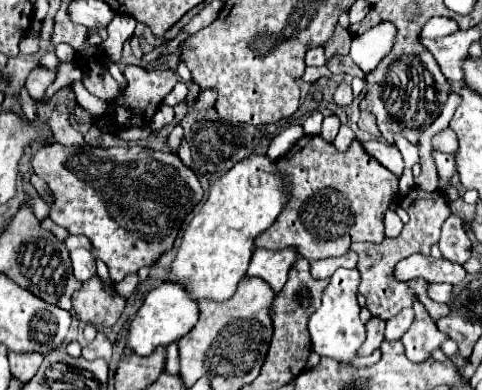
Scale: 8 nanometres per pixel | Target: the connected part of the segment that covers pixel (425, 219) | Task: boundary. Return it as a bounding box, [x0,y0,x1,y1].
[351,188,451,320]

